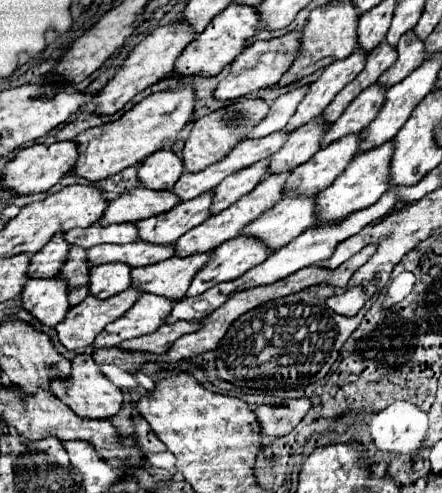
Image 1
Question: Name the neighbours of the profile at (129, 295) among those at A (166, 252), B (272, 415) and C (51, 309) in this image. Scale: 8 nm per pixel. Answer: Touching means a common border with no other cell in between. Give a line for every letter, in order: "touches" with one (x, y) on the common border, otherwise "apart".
A: apart
B: apart
C: touches (64, 318)

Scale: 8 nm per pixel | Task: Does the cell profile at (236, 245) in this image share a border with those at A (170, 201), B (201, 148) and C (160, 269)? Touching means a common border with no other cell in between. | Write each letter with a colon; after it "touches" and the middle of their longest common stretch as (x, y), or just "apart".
A: apart
B: apart
C: touches (197, 273)

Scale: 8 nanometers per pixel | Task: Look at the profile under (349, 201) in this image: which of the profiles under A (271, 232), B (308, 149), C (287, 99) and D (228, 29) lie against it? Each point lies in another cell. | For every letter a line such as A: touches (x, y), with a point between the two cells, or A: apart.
A: touches (316, 208)
B: apart
C: apart
D: apart

